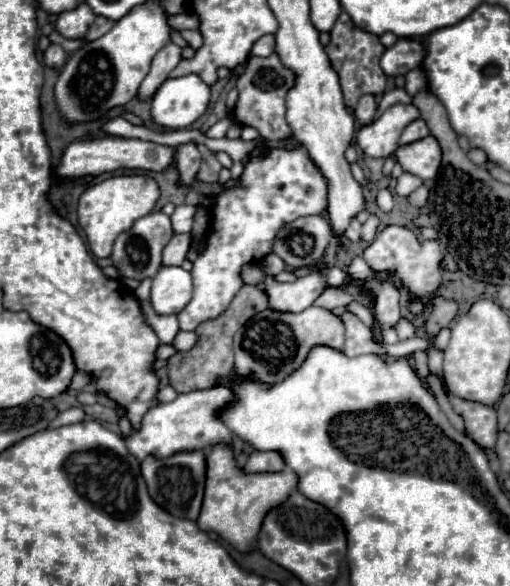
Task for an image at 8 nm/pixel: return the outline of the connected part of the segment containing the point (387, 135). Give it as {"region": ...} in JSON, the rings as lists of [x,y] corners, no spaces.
{"region":[[[392,105],[372,125],[358,131],[356,143],[370,157],[388,157],[396,151],[398,139],[408,123],[420,117],[420,111],[410,105]]]}

